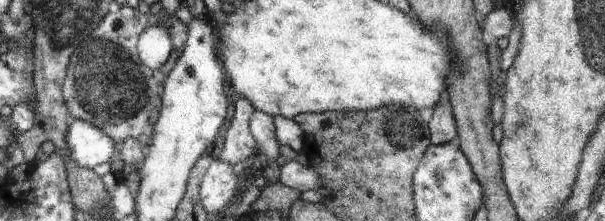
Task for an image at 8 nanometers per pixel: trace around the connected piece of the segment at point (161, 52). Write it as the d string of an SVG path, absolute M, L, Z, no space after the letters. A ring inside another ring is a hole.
M164 25L149 26L141 32L139 39L140 61L149 66L149 69L159 70L170 57L172 46L171 36Z

